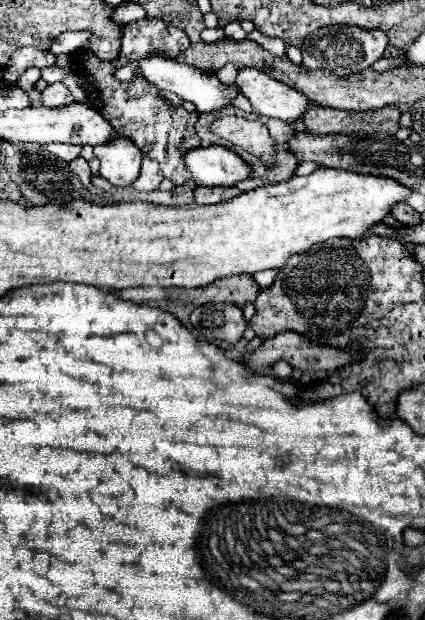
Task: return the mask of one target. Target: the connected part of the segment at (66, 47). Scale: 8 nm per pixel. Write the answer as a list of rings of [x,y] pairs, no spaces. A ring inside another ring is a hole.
[[[92,30],[62,32],[62,34],[54,40],[54,44],[52,44],[50,52],[52,52],[52,54],[72,54],[72,52],[74,52],[74,48],[78,50],[80,46],[84,46],[84,44],[90,40],[90,36],[92,36],[92,34],[94,34]]]

